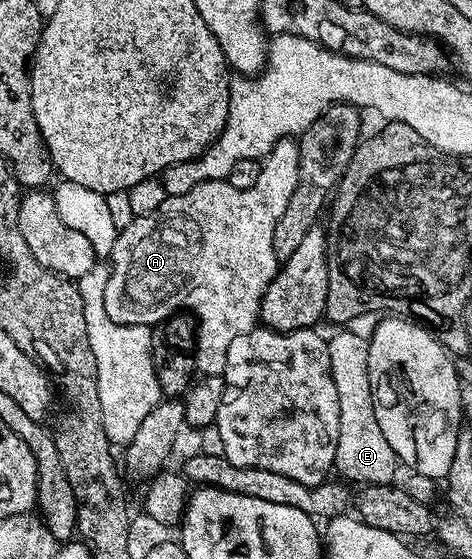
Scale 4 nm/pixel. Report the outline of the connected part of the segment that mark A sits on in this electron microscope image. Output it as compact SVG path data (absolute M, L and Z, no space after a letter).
M290 138L279 140L277 145L263 157L259 182L255 182L255 186L251 186L251 190L235 190L235 186L231 186L228 180L208 180L202 184L195 185L191 190L187 190L187 194L165 196L162 199L162 204L154 212L149 212L146 216L135 217L126 228L124 225L118 231L117 241L114 243L111 263L109 264L107 290L103 296L103 306L107 310L107 314L111 314L111 318L120 324L156 326L169 316L185 310L181 308L190 308L201 319L201 332L199 328L195 336L197 372L201 376L224 376L225 367L227 366L227 350L231 346L231 342L235 342L235 338L240 332L249 332L251 329L258 327L263 294L267 290L269 283L272 282L273 277L276 276L279 267L279 261L275 258L275 250L273 249L275 222L283 215L283 210L287 210L287 202L291 202L291 194L298 182L299 143L296 139Z

